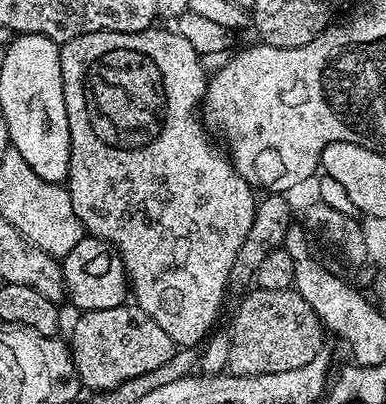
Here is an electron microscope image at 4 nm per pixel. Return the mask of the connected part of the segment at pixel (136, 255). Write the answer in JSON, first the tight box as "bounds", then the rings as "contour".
{"bounds":[60,26,256,348],"contour":[[[161,26],[146,28],[142,32],[93,32],[80,38],[72,38],[61,45],[60,74],[64,82],[64,110],[68,110],[70,135],[68,195],[75,216],[89,235],[106,241],[116,249],[117,255],[122,257],[128,288],[137,308],[144,310],[144,314],[148,314],[148,318],[152,318],[152,322],[156,322],[156,326],[160,326],[160,330],[164,330],[164,334],[168,334],[168,338],[172,338],[178,348],[201,345],[218,324],[216,322],[218,311],[222,308],[222,295],[230,284],[232,262],[236,262],[236,254],[244,238],[248,238],[248,229],[252,226],[256,207],[255,189],[234,169],[229,155],[225,151],[217,152],[206,137],[208,129],[200,119],[200,109],[202,101],[206,99],[208,75],[202,68],[201,55],[177,31]]]}

